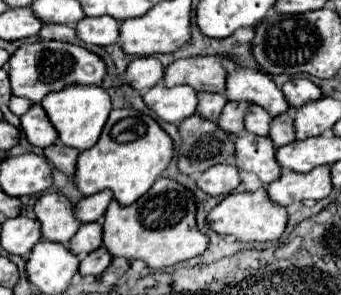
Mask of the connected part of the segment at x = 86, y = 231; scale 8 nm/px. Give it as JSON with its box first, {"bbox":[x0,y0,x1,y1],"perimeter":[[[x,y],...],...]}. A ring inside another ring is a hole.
{"bbox":[68,222,100,258],"perimeter":[[[92,222],[92,224],[82,224],[76,232],[76,236],[72,236],[68,250],[72,254],[76,254],[78,258],[88,256],[92,250],[100,248],[100,224]]]}

